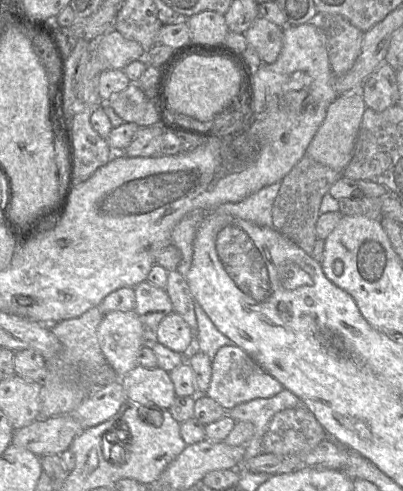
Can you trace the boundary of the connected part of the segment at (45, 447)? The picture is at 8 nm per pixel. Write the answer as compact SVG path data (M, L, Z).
M59 415L37 419L16 430L11 443L38 456L60 455L83 430L82 425L72 415Z

